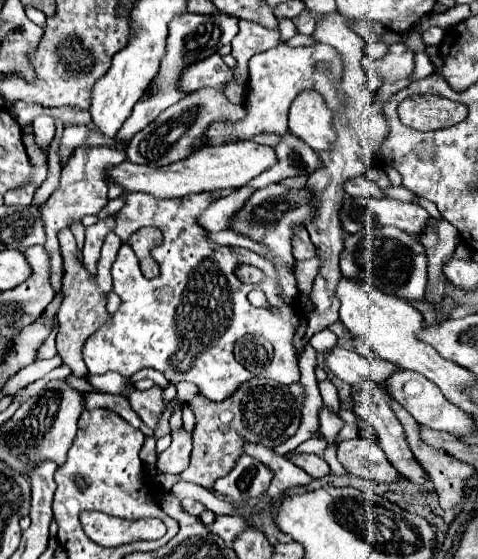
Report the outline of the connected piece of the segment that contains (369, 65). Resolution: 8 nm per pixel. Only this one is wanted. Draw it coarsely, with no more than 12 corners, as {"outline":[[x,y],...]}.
{"outline":[[391,44],[379,60],[363,56],[363,70],[383,82],[403,80],[413,70],[413,52]]}

